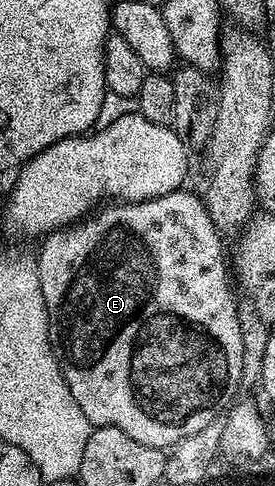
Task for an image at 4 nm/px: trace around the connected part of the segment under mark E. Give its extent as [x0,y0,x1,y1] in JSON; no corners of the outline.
[36,190,244,449]

